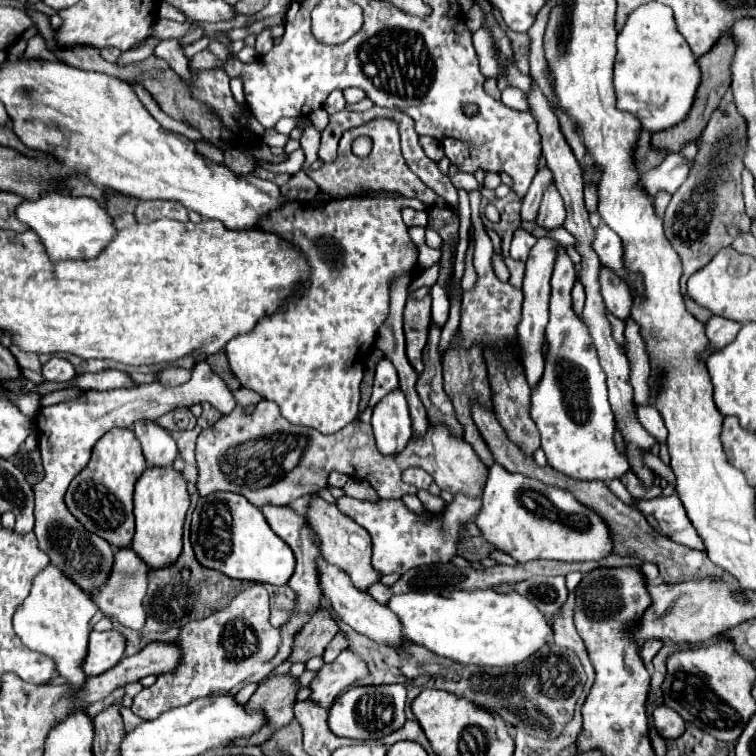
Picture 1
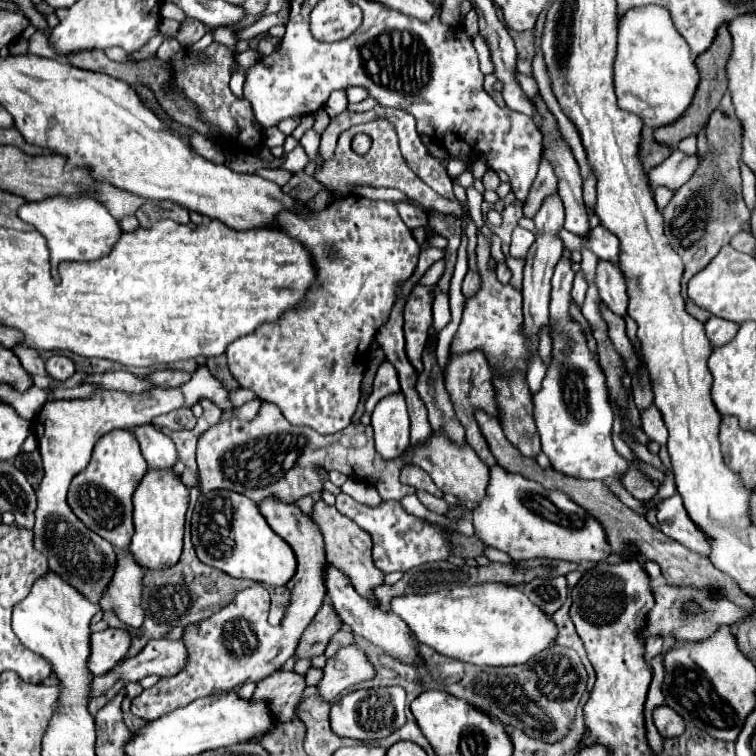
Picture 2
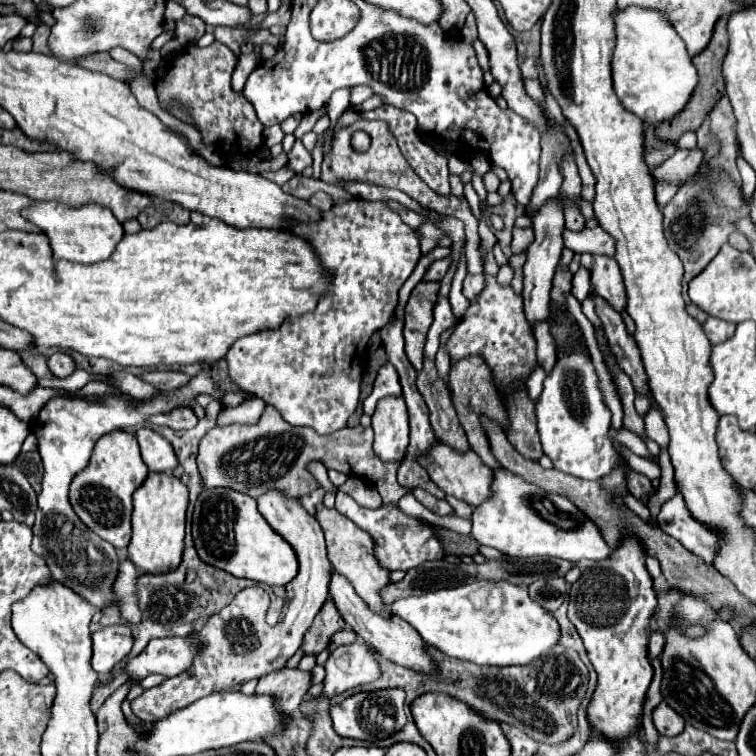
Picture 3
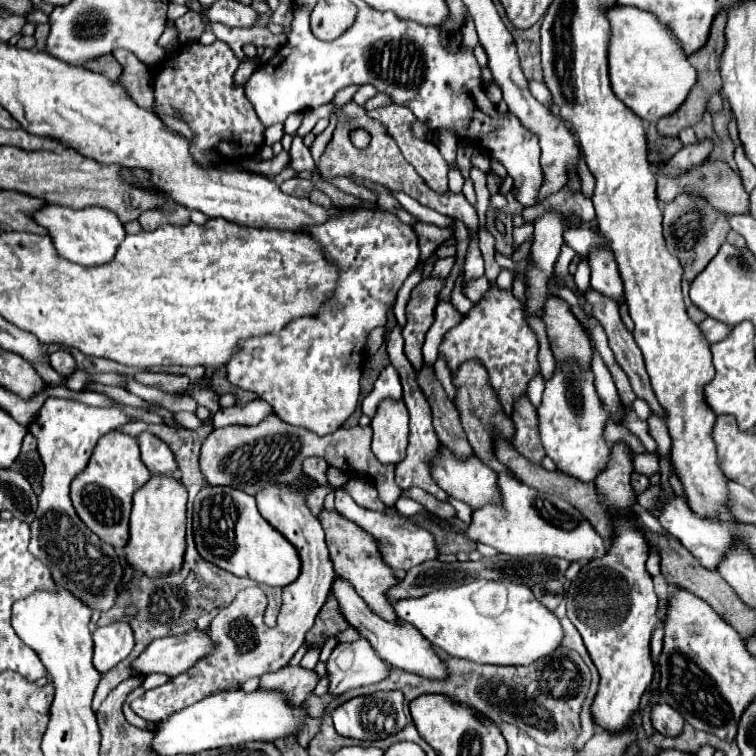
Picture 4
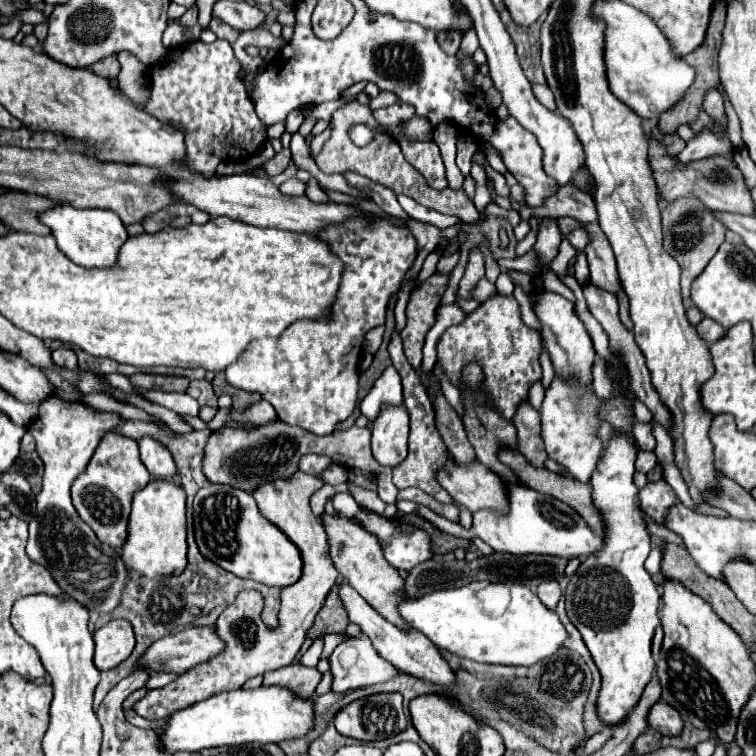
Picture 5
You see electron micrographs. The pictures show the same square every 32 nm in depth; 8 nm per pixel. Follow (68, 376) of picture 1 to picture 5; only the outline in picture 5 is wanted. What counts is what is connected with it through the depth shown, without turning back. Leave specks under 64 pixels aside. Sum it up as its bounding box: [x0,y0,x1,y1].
[52,346,76,370]

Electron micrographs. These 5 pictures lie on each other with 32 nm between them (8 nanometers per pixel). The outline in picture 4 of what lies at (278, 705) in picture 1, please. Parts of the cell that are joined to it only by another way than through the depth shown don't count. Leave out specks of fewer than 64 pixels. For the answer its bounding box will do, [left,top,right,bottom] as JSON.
[258,666,318,706]

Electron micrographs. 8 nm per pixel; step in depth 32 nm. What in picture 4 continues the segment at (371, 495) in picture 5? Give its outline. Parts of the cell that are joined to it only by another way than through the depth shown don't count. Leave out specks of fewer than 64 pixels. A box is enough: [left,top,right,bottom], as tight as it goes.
[342,478,386,510]

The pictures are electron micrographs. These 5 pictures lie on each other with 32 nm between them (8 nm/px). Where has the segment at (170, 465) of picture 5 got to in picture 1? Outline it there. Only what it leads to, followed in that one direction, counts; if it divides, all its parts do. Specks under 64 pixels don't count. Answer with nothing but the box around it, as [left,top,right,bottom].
[132,422,178,466]

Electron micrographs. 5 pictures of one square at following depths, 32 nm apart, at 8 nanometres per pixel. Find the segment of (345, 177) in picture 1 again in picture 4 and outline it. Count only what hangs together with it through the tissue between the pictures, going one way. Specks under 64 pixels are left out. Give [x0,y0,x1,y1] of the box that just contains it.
[320,102,485,280]

